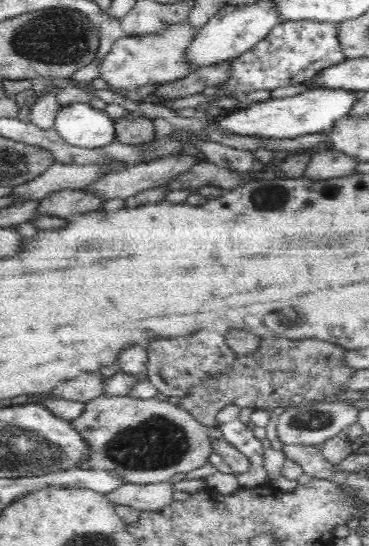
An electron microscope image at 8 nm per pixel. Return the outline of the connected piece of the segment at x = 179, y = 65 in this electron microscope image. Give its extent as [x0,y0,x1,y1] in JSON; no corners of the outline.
[98,21,199,91]

